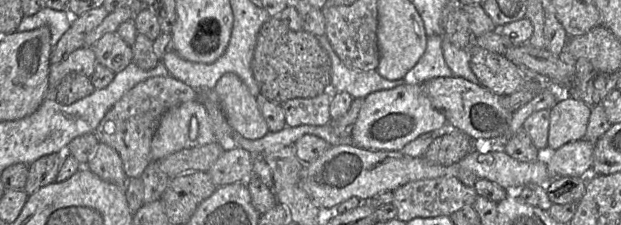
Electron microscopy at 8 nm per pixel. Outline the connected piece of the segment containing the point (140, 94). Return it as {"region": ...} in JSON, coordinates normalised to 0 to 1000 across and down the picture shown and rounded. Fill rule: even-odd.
{"region":[[[275,333],[238,347],[205,404],[169,507],[153,578],[161,636],[185,662],[206,796],[225,791],[245,720],[243,631],[261,511],[274,480],[317,440],[317,404]]]}

